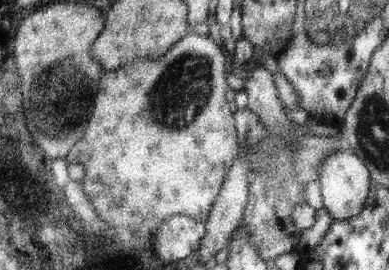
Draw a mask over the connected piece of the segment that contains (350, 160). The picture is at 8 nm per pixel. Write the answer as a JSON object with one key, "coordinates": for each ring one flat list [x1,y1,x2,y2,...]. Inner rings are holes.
{"coordinates":[[351,148,340,149,329,154,319,168,319,184,323,204,332,219,346,220,357,217,364,210,373,180,371,169]]}

